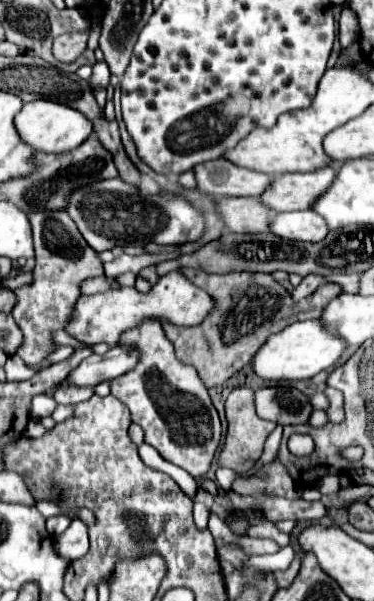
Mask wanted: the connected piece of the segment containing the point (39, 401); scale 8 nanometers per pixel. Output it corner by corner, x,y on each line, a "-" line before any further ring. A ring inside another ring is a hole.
37,395
31,401
31,417
51,417
57,401
51,395

